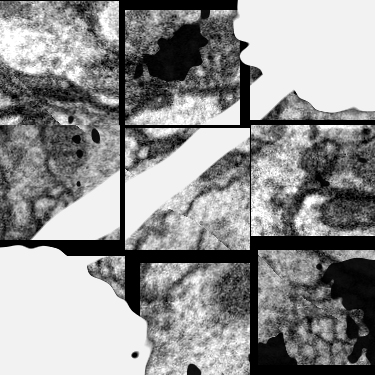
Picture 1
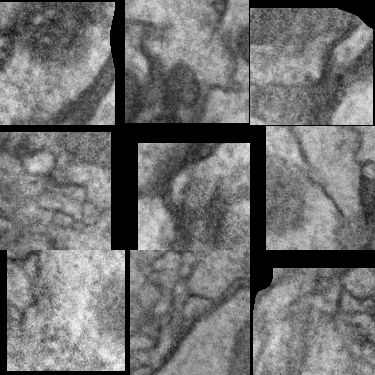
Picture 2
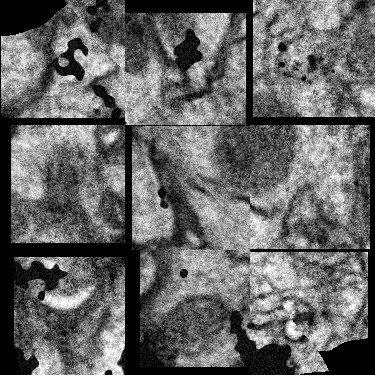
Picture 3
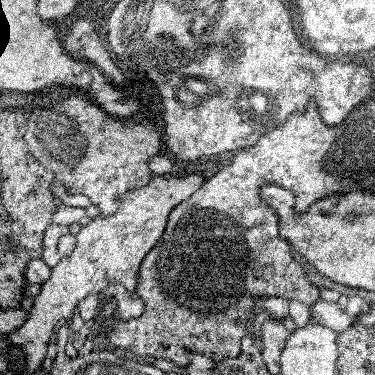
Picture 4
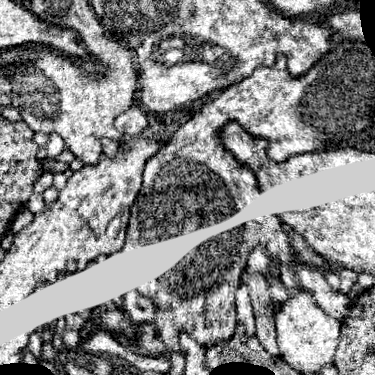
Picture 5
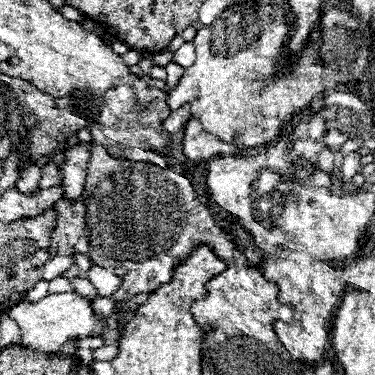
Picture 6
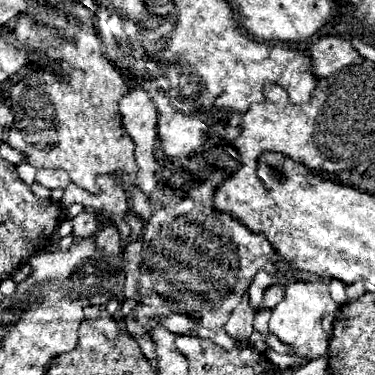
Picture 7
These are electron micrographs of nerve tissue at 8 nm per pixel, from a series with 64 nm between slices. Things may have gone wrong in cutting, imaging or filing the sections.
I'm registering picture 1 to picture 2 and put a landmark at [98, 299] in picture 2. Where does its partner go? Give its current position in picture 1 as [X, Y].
[236, 328]

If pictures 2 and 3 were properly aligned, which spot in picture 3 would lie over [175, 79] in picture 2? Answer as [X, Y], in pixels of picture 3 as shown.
[140, 54]

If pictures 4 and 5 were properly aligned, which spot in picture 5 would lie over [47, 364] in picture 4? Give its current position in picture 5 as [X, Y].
[33, 348]

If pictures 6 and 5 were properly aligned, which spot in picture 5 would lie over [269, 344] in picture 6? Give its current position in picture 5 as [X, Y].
[313, 76]

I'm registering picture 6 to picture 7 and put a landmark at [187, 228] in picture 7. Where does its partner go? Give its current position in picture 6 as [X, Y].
[170, 207]

